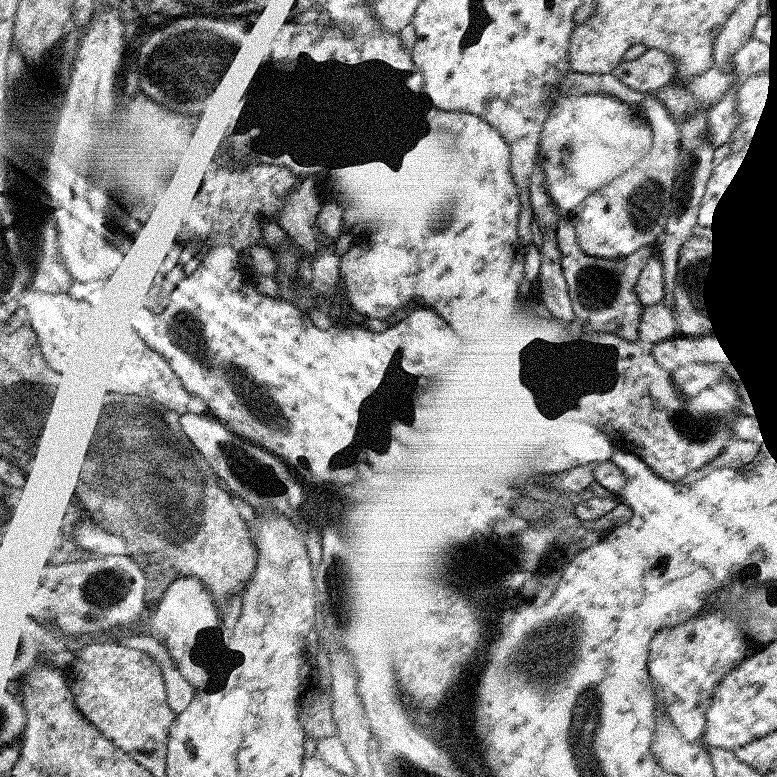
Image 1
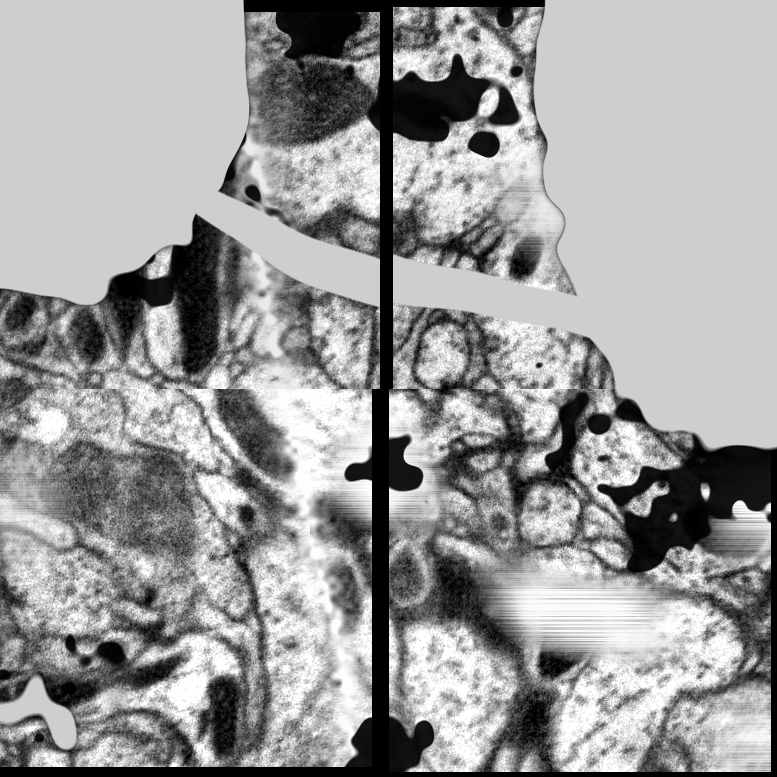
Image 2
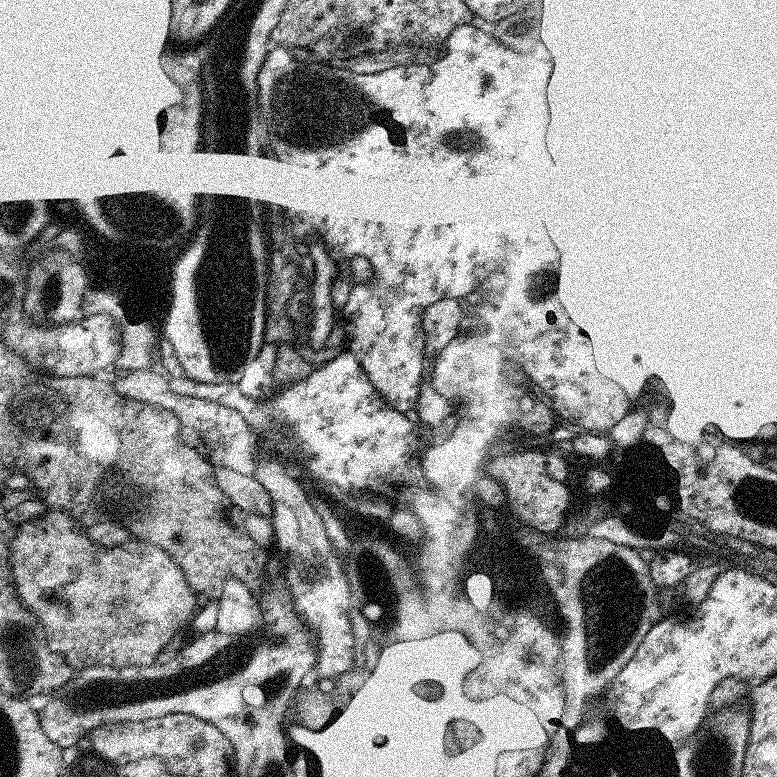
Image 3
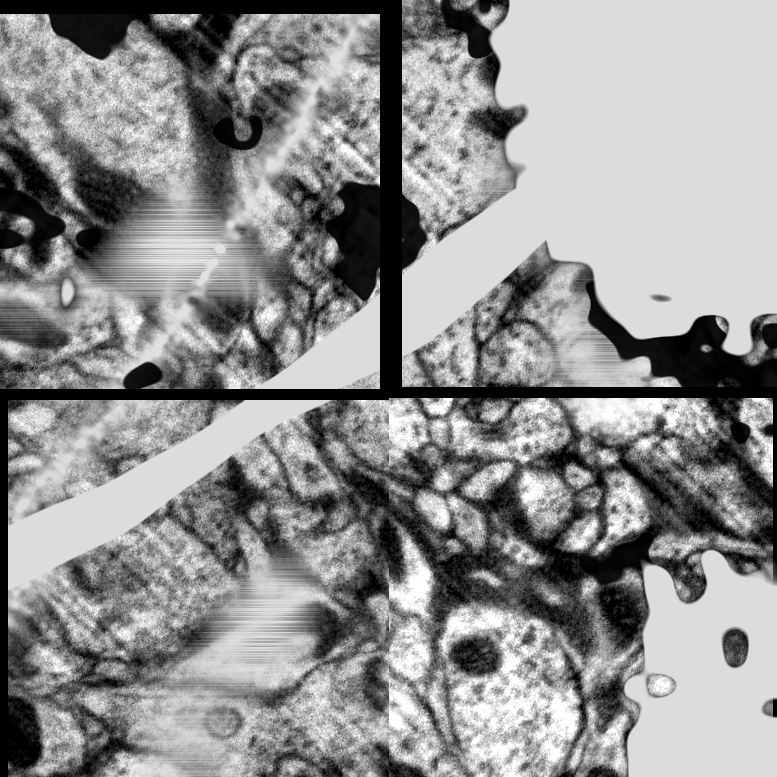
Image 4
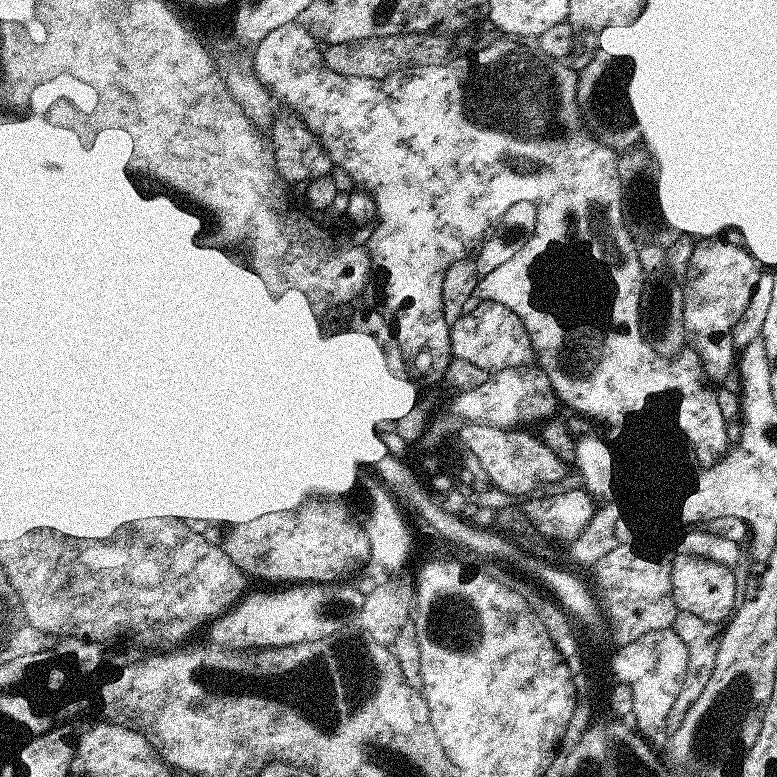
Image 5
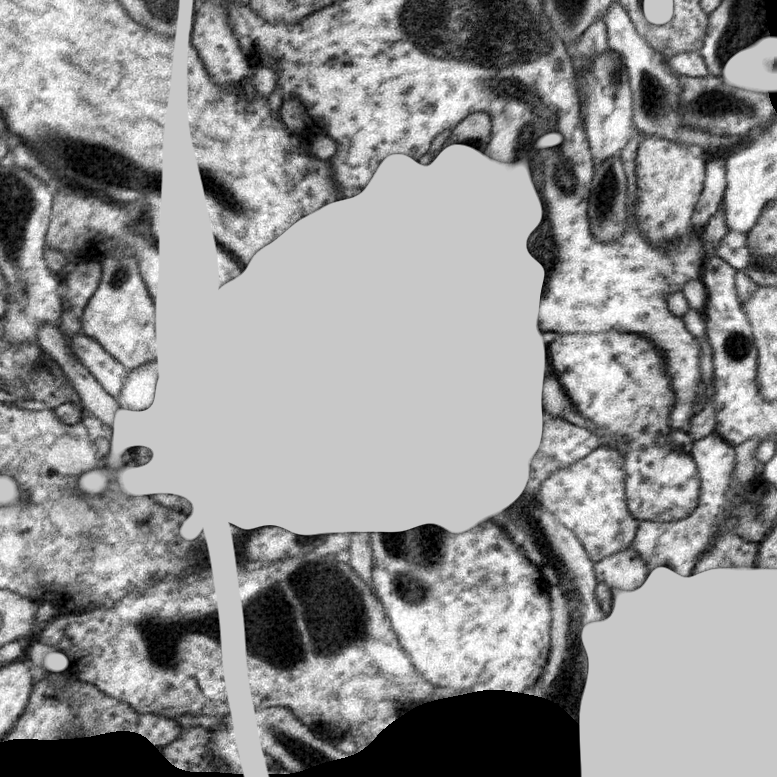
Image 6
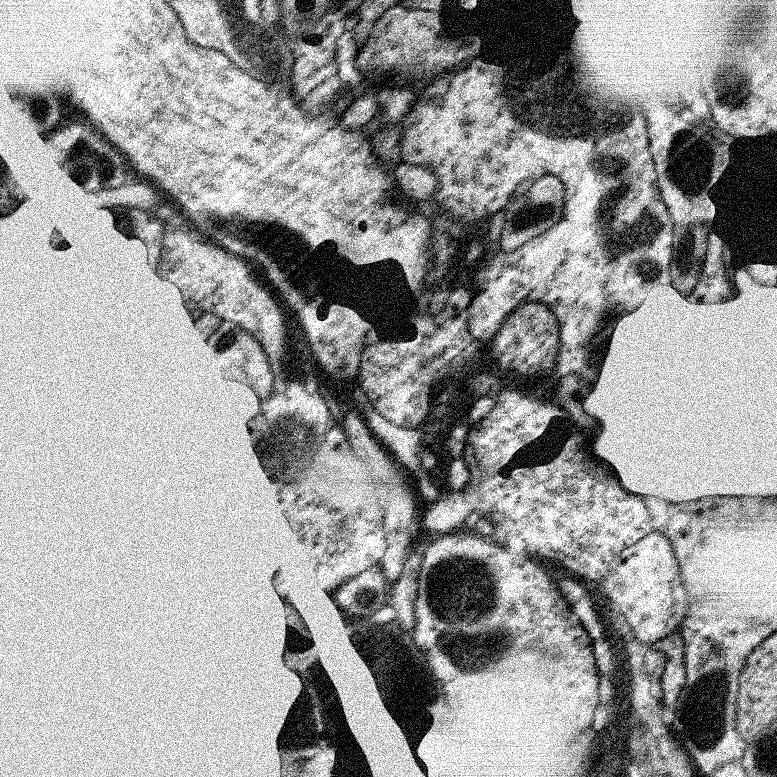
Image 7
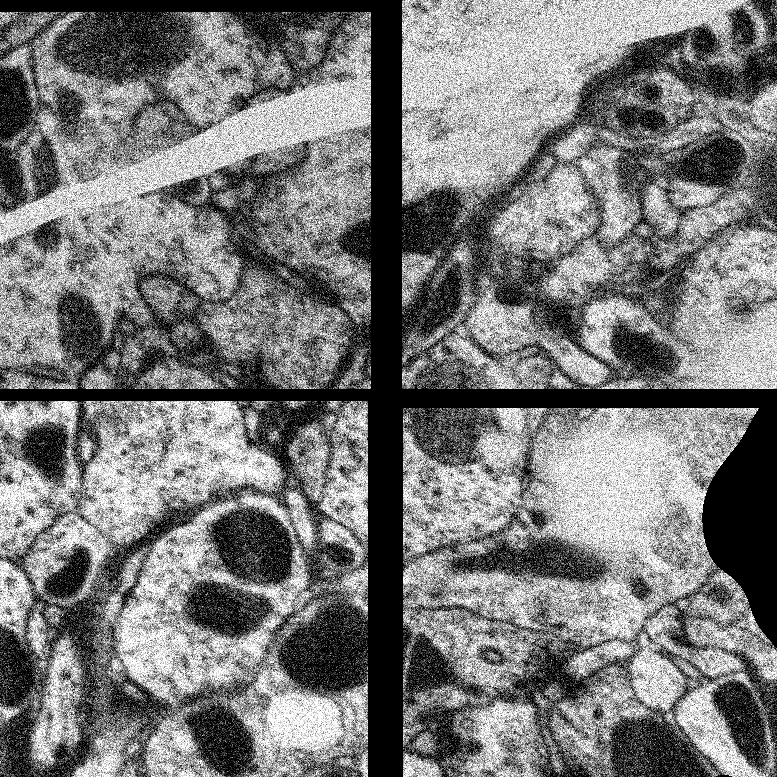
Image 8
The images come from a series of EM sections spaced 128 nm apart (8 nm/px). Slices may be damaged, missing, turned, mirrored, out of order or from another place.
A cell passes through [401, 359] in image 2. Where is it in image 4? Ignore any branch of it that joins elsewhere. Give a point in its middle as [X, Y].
[535, 428]

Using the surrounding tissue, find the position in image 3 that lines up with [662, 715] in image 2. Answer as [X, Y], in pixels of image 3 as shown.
[706, 715]

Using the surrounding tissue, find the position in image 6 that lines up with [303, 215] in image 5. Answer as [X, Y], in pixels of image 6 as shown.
[239, 147]

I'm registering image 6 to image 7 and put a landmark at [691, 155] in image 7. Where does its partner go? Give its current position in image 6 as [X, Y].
[616, 72]

